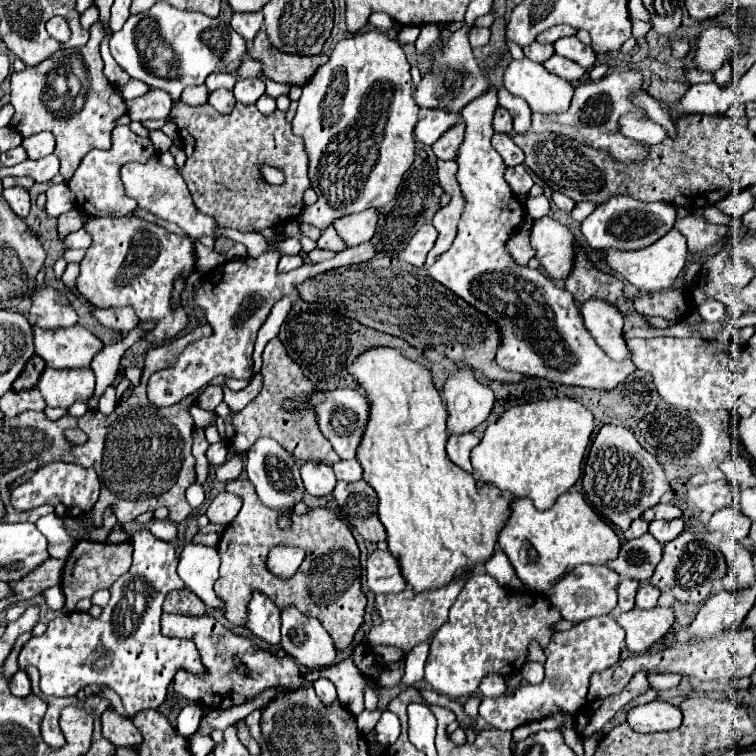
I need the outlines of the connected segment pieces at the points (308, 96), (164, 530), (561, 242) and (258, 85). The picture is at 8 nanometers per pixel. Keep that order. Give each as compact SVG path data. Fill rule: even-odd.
M405 25L398 32L398 40L392 40L380 30L370 30L340 40L332 50L328 62L322 64L304 84L296 116L292 120L292 132L304 142L304 150L310 162L308 176L312 182L312 190L318 194L318 202L304 208L304 212L300 214L302 222L310 222L324 230L336 218L366 208L380 208L396 196L404 172L414 162L414 128L418 124L420 110L416 100L412 98L410 64L400 44L414 43L420 31L421 26Z
M154 520L148 530L164 542L172 542L176 538L176 524L172 524L170 520Z
M544 216L534 220L530 230L530 246L536 250L540 268L556 282L564 280L572 270L574 236L560 222Z
M246 78L246 80L238 80L232 92L236 102L256 104L256 100L264 94L264 84L258 78Z

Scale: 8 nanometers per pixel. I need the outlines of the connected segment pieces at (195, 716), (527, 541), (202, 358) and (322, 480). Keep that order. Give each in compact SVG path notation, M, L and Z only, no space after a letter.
M186 704L186 706L180 710L180 714L178 714L176 730L178 730L182 736L190 738L190 736L196 732L196 728L198 728L200 718L202 718L202 708L200 708L198 704Z
M566 492L550 510L536 510L528 498L512 502L512 516L500 532L500 548L514 566L518 578L536 592L548 592L578 564L606 564L618 556L620 540L578 492Z
M370 242L346 248L338 252L334 258L320 262L320 264L304 264L288 274L276 272L276 264L280 260L278 252L264 252L258 258L246 256L234 262L228 262L208 274L204 274L204 284L200 292L196 292L196 304L204 310L204 316L208 324L212 326L214 334L210 338L202 338L198 342L192 342L178 358L176 366L172 370L160 370L156 372L148 382L148 400L158 407L169 407L179 402L188 394L198 392L204 388L214 376L226 376L226 378L238 378L248 380L252 378L252 352L254 352L254 340L256 332L266 320L270 308L284 296L294 294L296 288L314 278L316 274L366 262L374 256L374 248Z
M306 462L306 464L302 464L300 470L302 470L304 488L308 494L322 498L334 490L336 476L334 476L332 466L324 464L324 462Z

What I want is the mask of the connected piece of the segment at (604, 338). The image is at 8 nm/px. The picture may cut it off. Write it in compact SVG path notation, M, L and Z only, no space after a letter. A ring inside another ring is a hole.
M588 300L582 304L580 314L586 330L612 360L622 362L632 358L632 352L622 336L622 314L616 306L604 304L602 300Z

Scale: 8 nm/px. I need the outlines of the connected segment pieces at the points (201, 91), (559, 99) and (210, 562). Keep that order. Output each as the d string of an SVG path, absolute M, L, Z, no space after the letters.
M202 84L202 86L188 86L188 88L182 92L180 100L182 100L184 104L188 104L188 106L200 106L200 104L204 104L204 102L208 100L206 86L204 86L204 84Z
M528 58L512 60L504 72L504 86L510 94L528 102L532 112L560 114L570 108L574 86L554 74L542 64Z
M186 544L177 566L178 576L186 588L192 590L206 606L222 608L222 602L214 594L214 582L219 578L220 558L217 548L202 544Z

